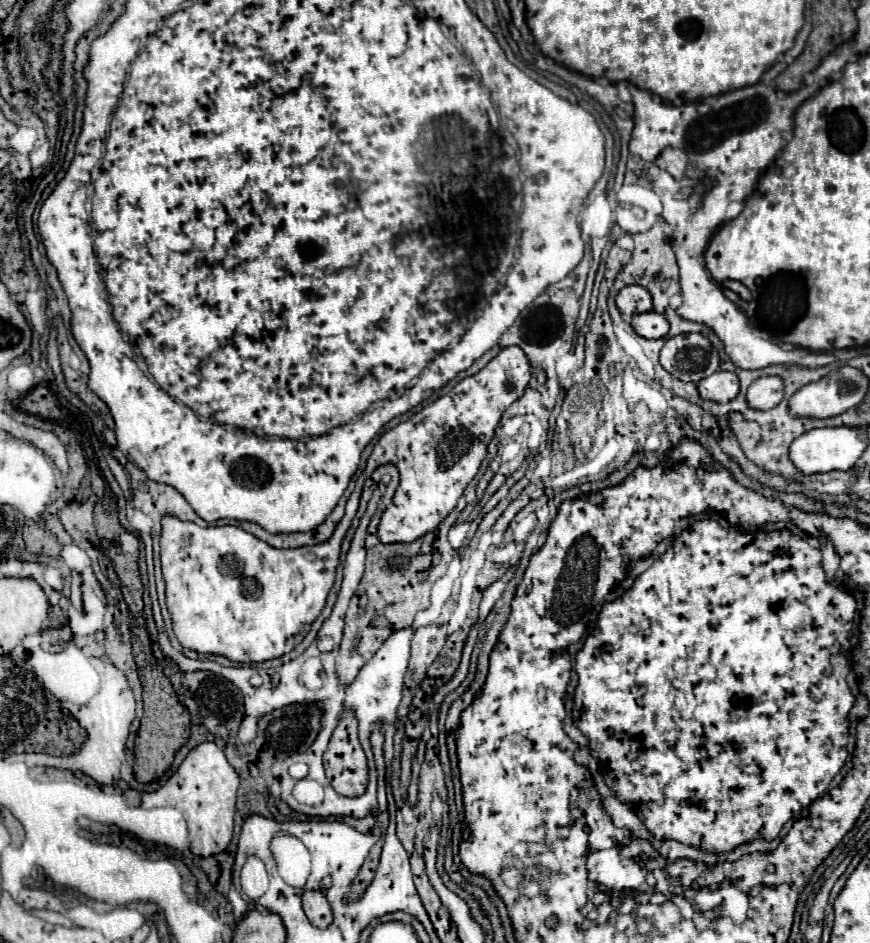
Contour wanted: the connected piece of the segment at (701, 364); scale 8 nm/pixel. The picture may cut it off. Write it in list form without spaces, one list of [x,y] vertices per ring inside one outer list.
[[[700,333],[670,337],[660,351],[660,365],[680,381],[698,383],[720,367],[720,359],[710,341]]]

